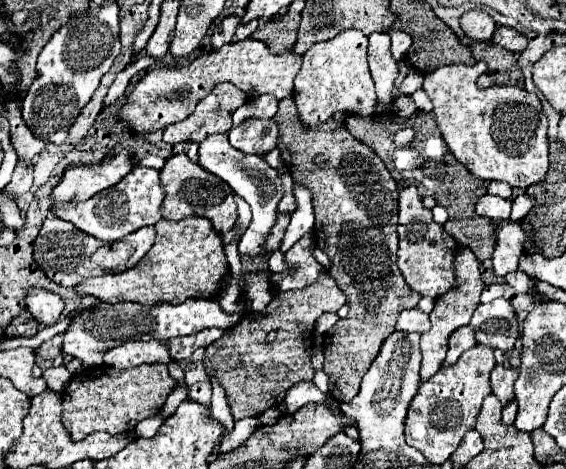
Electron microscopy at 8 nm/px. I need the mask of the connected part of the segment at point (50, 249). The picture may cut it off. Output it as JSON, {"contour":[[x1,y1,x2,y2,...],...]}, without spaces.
{"contour":[[49,216,35,240,35,262,37,266,57,284,61,286,77,286,83,278,93,278,101,274,111,272,123,272,133,268,153,246,155,242,155,228,143,228,139,232,131,232,127,238,119,242,103,242,97,240,81,230,77,230,71,222,65,222,61,218]]}

